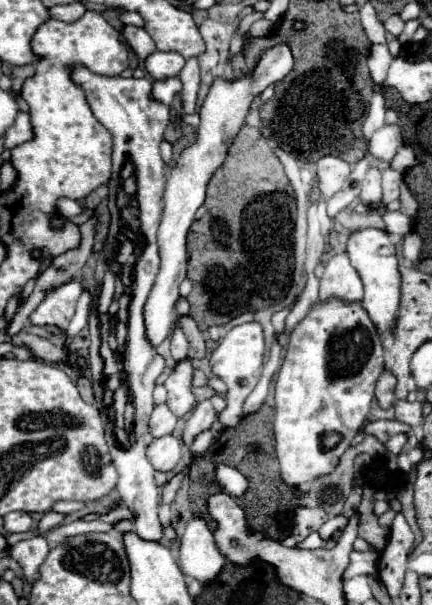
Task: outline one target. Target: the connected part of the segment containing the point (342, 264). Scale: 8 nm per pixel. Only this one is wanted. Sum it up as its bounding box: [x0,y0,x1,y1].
[319,252,363,300]

